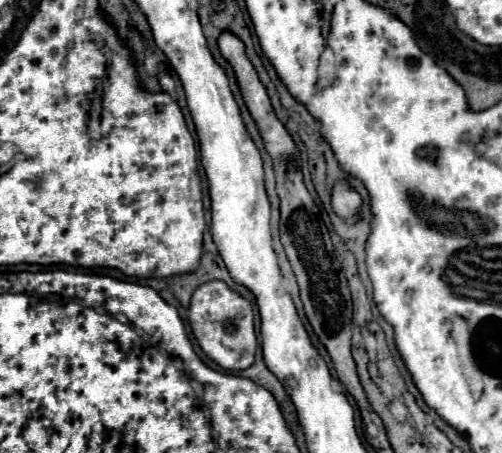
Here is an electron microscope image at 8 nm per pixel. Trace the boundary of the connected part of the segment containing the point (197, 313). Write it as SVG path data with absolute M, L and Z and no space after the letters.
M212 280L212 284L198 286L190 298L188 322L200 348L224 370L244 370L254 362L256 334L254 334L254 314L248 300L232 292L222 280Z

